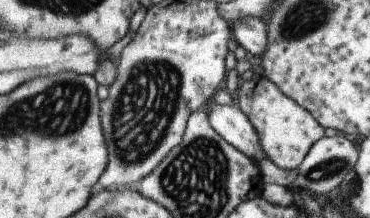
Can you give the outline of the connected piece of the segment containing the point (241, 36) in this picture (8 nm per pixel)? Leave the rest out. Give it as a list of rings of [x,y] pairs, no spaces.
[[[248,16],[230,23],[229,27],[234,40],[244,48],[251,59],[256,59],[266,50],[266,44],[268,44],[266,26],[260,18]]]

